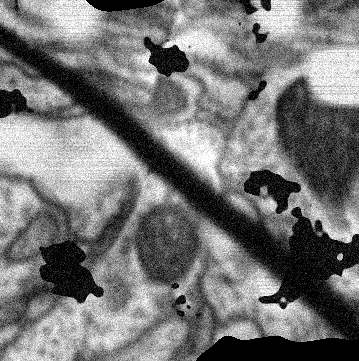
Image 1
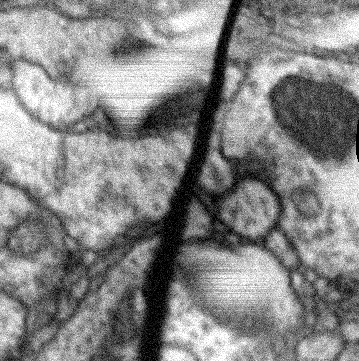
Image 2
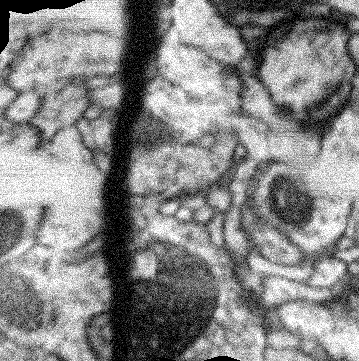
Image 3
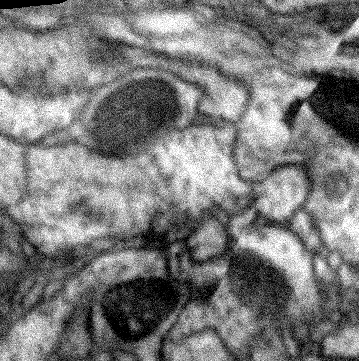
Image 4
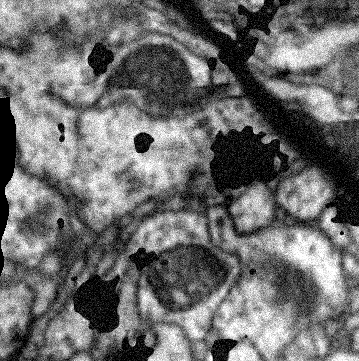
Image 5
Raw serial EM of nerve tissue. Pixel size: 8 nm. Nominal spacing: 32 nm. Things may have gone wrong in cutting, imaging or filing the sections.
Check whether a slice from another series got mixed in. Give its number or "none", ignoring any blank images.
3

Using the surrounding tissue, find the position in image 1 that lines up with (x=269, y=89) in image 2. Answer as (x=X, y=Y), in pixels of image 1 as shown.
(x=276, y=98)

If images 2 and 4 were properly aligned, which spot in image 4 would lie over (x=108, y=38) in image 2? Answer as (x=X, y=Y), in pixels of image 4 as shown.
(x=80, y=43)

